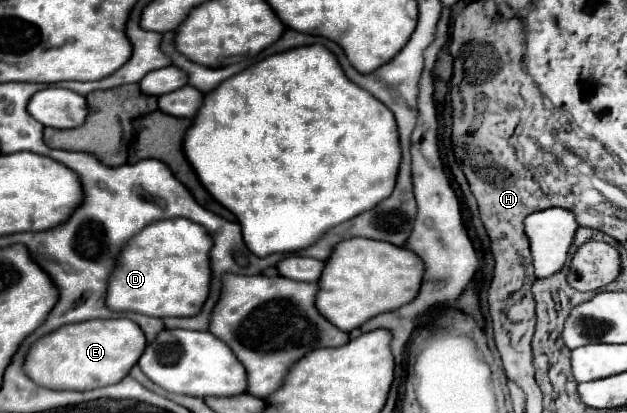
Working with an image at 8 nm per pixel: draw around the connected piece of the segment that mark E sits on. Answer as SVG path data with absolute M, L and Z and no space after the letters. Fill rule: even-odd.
M90 319L86 323L70 323L40 337L24 357L24 373L46 389L88 391L94 387L118 383L136 365L146 337L142 329L126 319Z

